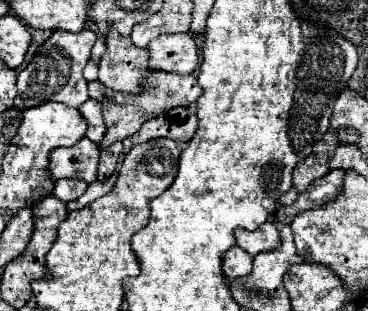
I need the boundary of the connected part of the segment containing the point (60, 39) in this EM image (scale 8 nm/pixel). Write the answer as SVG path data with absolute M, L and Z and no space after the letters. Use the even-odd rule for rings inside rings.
M56 30L38 50L32 62L18 74L18 96L16 104L22 106L40 105L42 102L64 102L66 106L80 108L88 100L88 86L82 76L82 70L90 58L90 50L96 42L96 34L90 30L82 32L66 32Z

